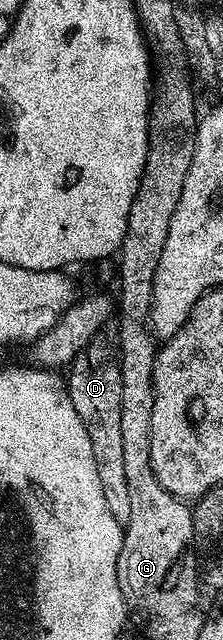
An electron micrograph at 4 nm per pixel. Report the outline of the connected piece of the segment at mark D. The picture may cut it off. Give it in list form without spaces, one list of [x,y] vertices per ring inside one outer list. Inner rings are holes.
[[[88,345],[70,368],[71,376],[66,376],[65,386],[71,404],[77,409],[85,429],[89,433],[89,441],[93,441],[93,461],[97,465],[97,477],[101,477],[101,490],[105,492],[105,505],[109,505],[109,513],[117,517],[121,525],[129,521],[129,485],[125,482],[125,460],[123,442],[121,442],[121,373],[118,362],[103,347]]]

